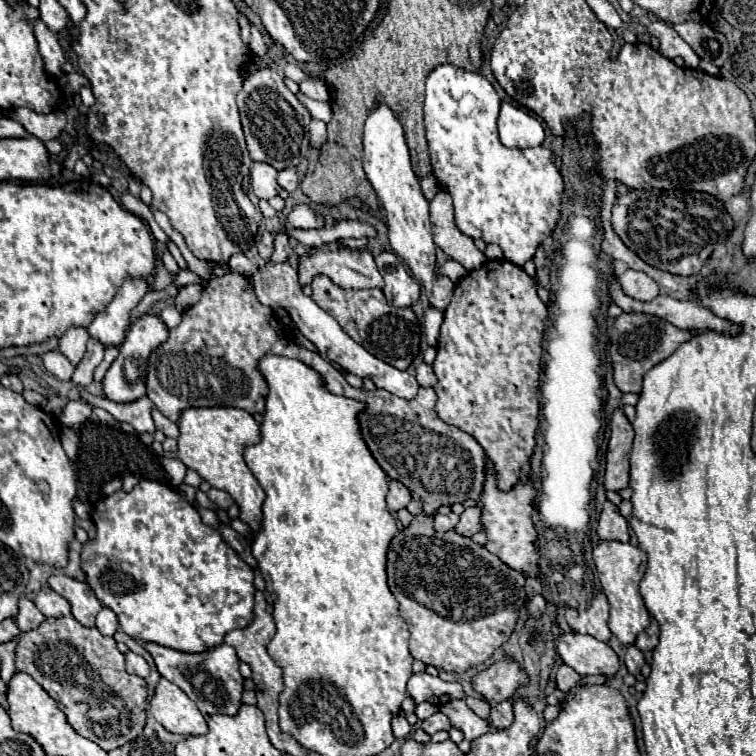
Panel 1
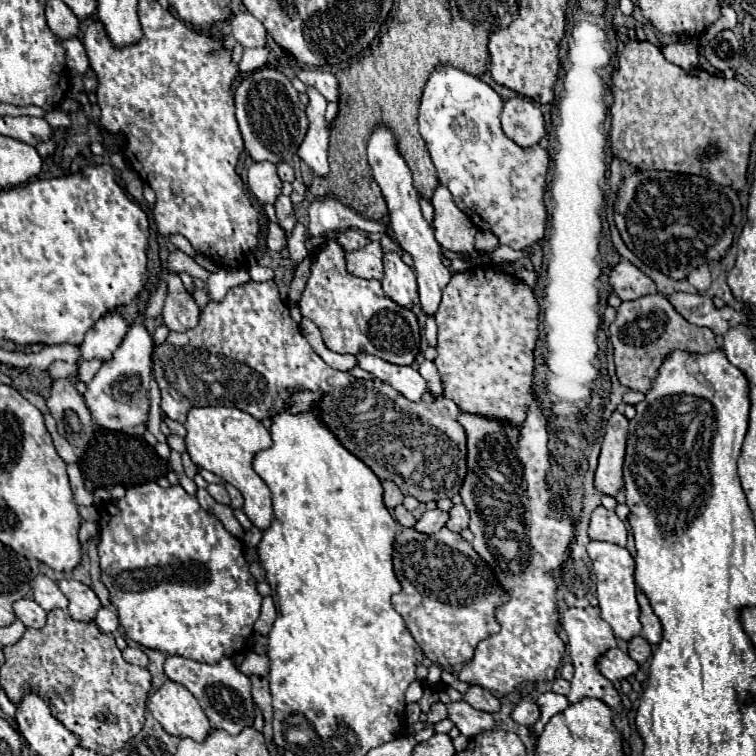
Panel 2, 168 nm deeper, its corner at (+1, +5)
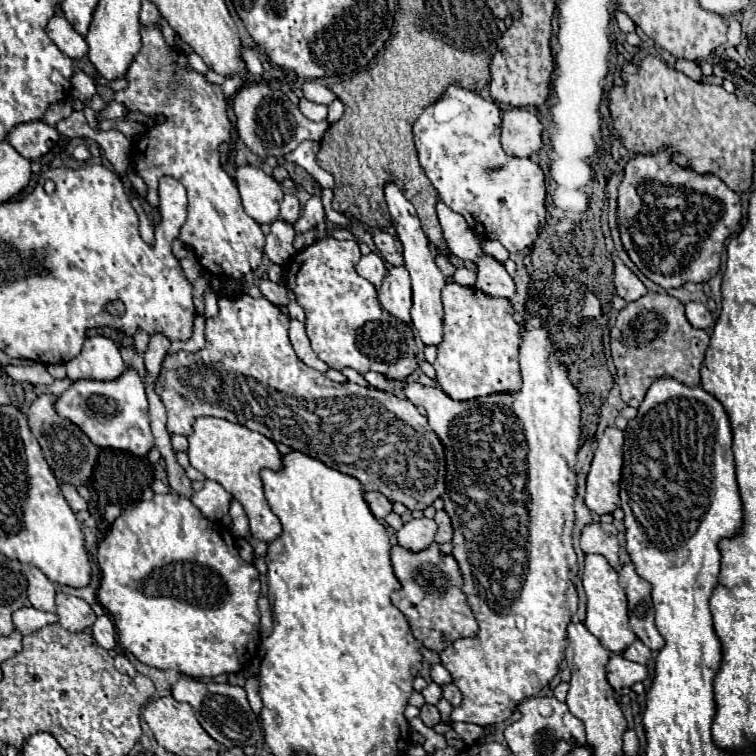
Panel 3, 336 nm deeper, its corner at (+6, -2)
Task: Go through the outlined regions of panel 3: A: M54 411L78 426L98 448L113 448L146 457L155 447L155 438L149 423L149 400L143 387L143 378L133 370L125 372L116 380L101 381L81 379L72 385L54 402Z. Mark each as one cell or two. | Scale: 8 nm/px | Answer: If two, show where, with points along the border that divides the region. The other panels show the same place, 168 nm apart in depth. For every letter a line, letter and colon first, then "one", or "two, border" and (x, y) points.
A: one

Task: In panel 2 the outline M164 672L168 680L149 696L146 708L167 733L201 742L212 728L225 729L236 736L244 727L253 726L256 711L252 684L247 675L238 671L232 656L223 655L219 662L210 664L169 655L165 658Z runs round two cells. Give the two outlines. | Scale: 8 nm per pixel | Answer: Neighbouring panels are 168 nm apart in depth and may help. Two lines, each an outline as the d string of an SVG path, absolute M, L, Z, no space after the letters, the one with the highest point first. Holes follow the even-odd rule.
M169 655L165 658L164 672L168 680L189 689L209 718L211 728L225 729L231 736L236 736L244 727L253 726L256 711L251 693L252 684L247 675L238 671L232 656L223 655L219 662L210 664L180 655Z
M167 680L146 704L153 718L171 735L204 741L212 730L209 718L193 694L179 683Z

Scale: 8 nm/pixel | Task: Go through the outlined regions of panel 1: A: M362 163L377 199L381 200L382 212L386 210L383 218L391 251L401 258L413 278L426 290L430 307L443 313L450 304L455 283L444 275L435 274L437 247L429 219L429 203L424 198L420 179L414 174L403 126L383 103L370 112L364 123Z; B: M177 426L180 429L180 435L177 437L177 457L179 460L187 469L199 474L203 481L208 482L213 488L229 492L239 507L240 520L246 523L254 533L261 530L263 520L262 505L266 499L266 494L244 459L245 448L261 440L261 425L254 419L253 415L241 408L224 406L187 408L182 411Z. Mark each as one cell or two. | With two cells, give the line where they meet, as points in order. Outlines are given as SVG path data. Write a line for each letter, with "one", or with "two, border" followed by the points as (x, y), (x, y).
A: one
B: one

